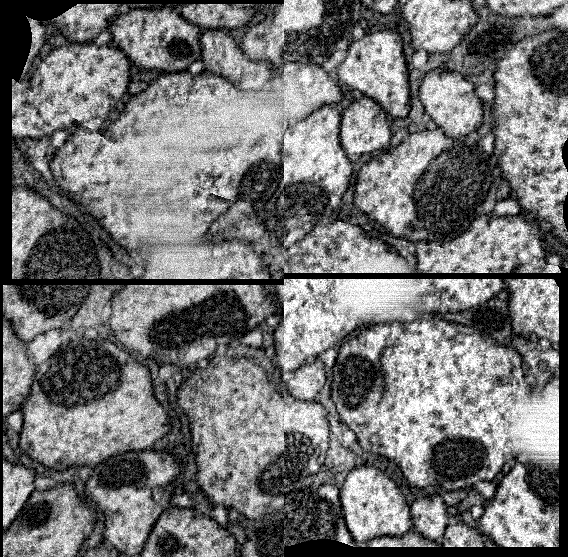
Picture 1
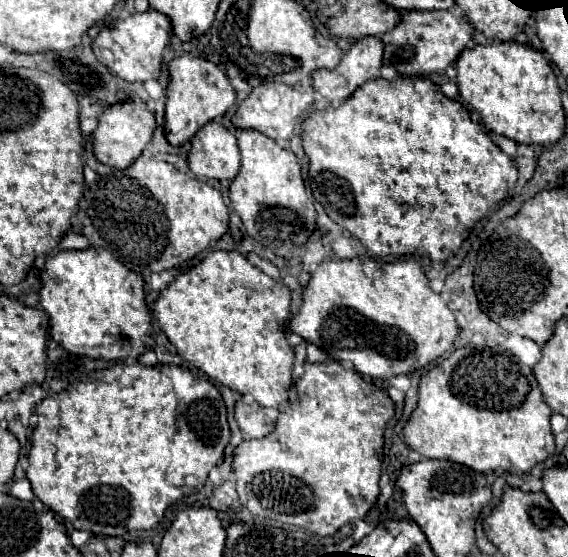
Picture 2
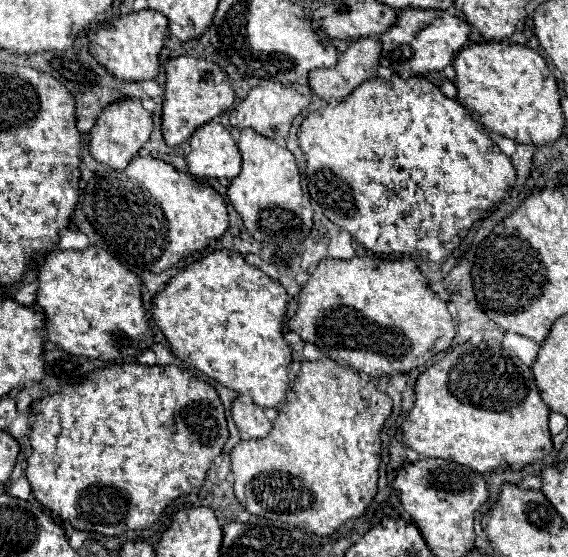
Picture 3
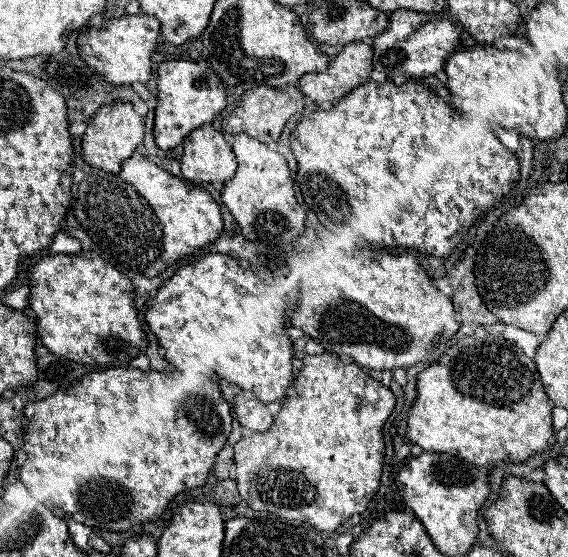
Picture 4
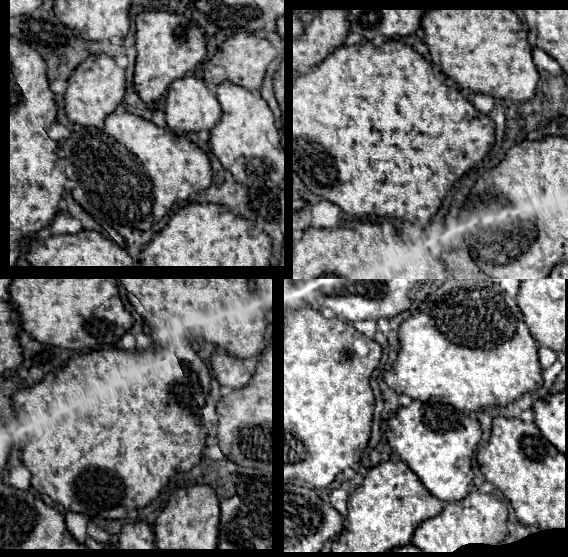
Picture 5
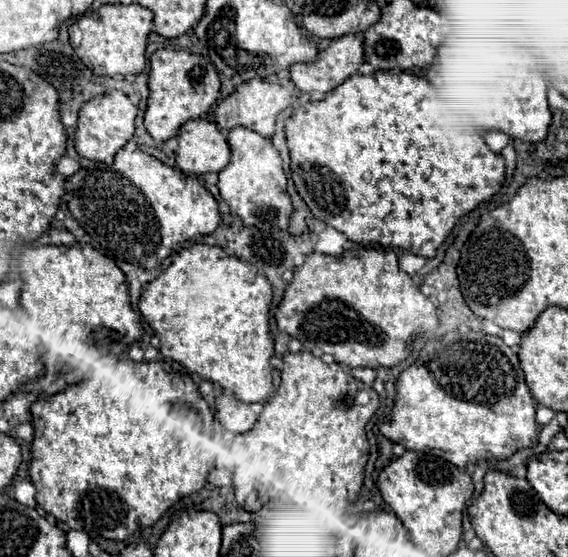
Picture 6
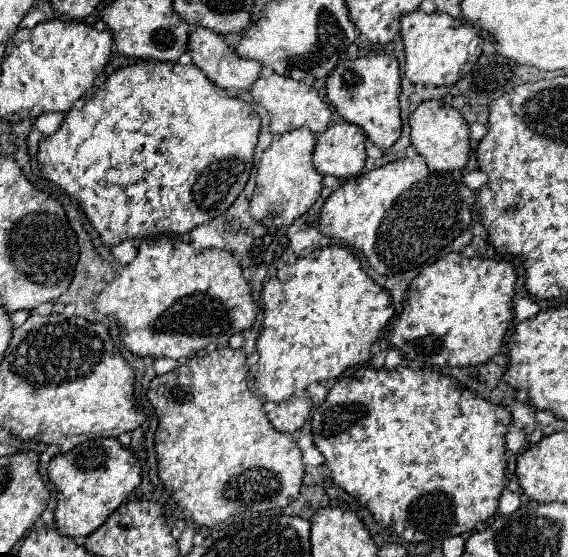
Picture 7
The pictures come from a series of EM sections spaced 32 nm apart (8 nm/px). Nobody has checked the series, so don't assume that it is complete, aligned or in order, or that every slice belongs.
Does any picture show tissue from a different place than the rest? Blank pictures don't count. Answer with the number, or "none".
none

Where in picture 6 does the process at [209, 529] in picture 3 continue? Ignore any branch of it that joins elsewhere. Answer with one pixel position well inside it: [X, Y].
[189, 547]

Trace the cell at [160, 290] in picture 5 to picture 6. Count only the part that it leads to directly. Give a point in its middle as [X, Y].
[212, 313]

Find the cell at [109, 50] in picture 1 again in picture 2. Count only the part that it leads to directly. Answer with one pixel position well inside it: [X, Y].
[510, 85]

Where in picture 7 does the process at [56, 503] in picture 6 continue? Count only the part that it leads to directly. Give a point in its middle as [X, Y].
[426, 457]

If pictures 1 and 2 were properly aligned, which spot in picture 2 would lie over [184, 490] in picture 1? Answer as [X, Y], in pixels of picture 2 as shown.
[395, 503]

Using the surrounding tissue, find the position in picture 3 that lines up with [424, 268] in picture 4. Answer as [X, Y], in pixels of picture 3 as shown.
[419, 272]

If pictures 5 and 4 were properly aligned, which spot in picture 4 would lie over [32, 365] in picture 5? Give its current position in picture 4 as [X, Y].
[43, 378]

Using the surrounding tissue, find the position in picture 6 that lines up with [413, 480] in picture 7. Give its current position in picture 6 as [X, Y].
[119, 477]

